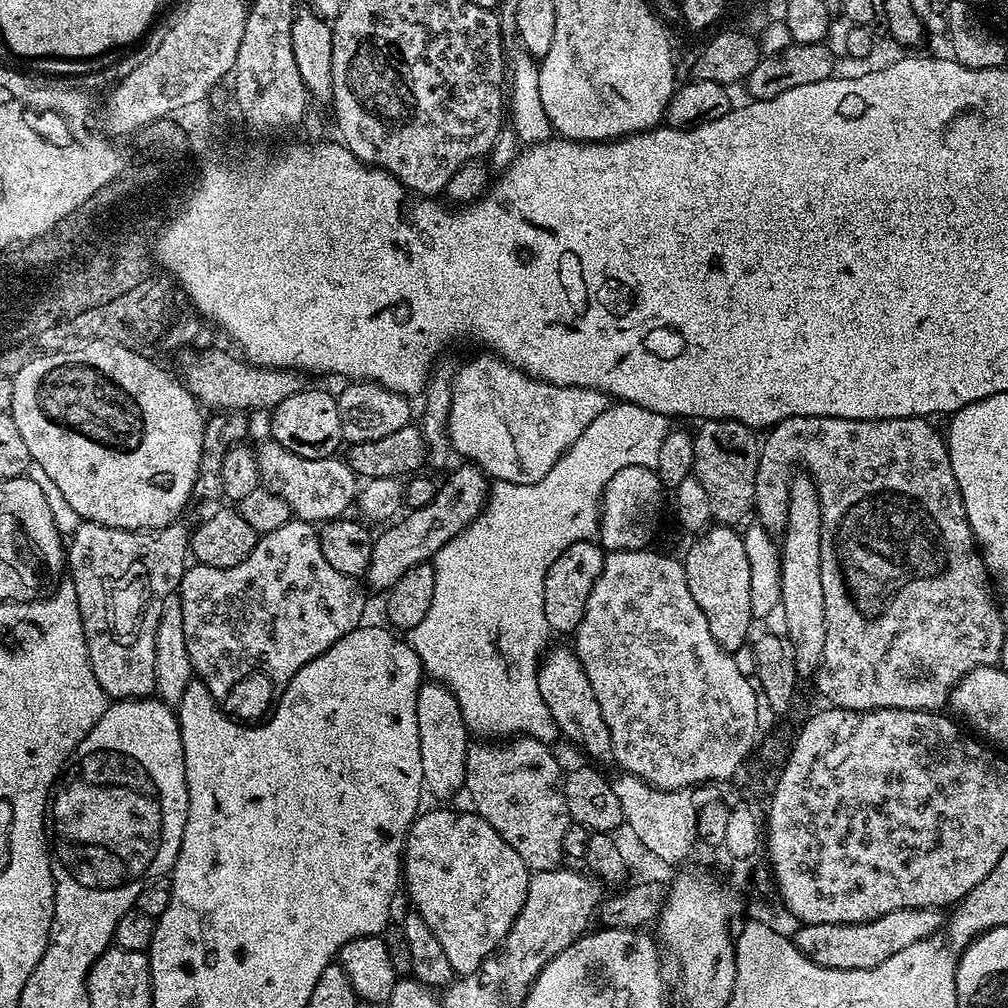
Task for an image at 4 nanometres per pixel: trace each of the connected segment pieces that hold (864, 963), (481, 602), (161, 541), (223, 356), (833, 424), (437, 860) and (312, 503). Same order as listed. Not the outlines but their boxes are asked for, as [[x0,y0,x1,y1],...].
[[792,908,944,969],[410,403,670,742],[66,522,190,701],[180,348,306,413],[754,416,1006,712],[402,806,530,973],[255,439,358,522]]

